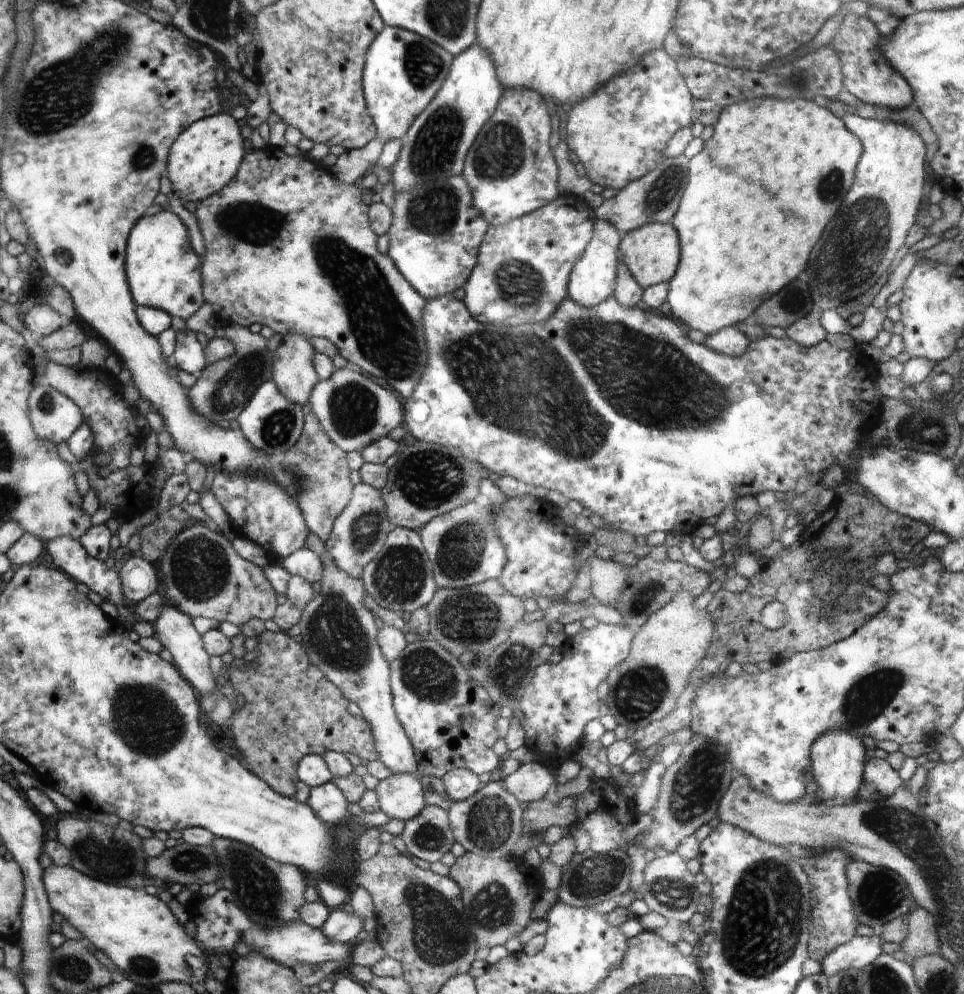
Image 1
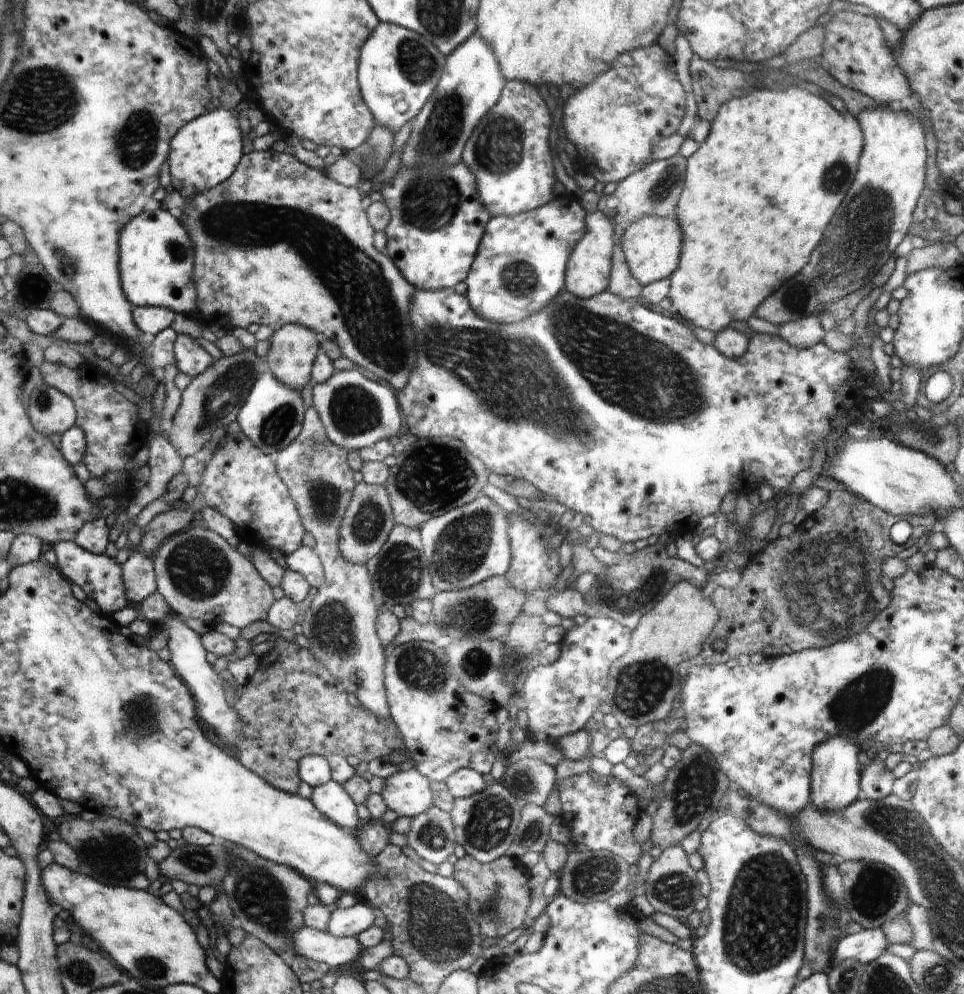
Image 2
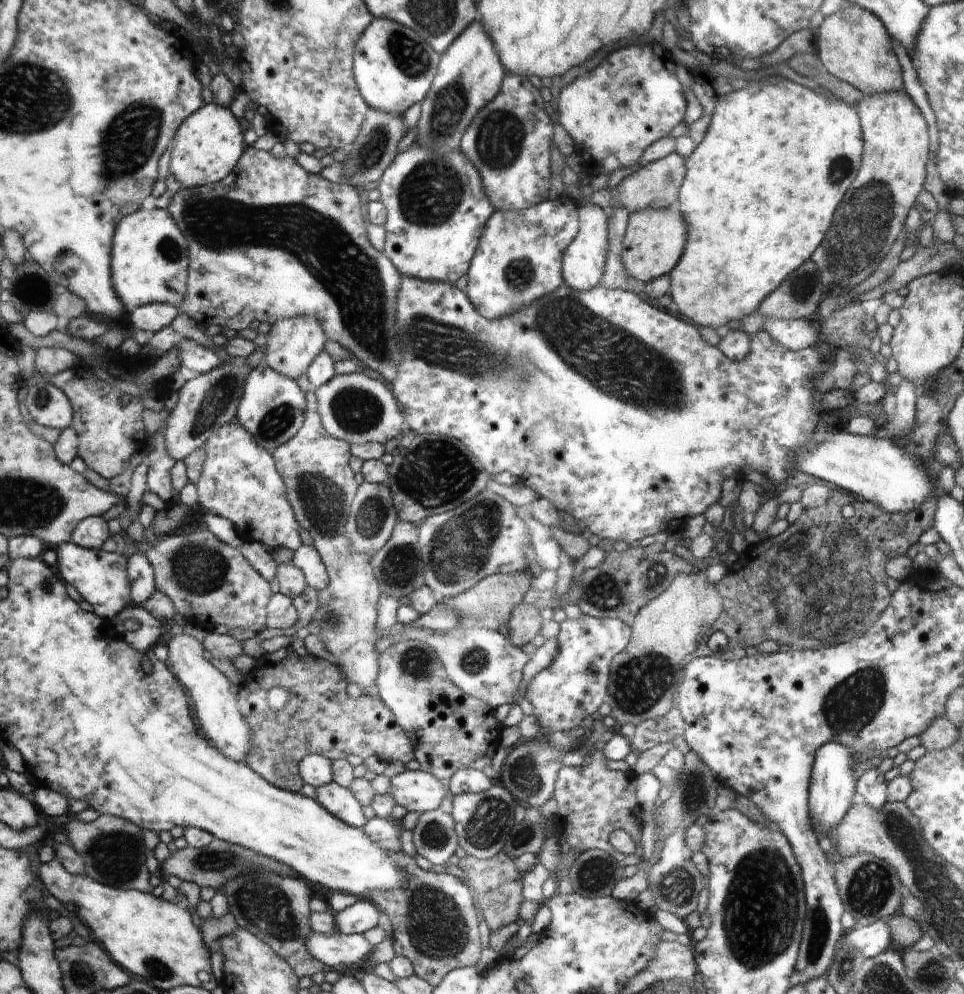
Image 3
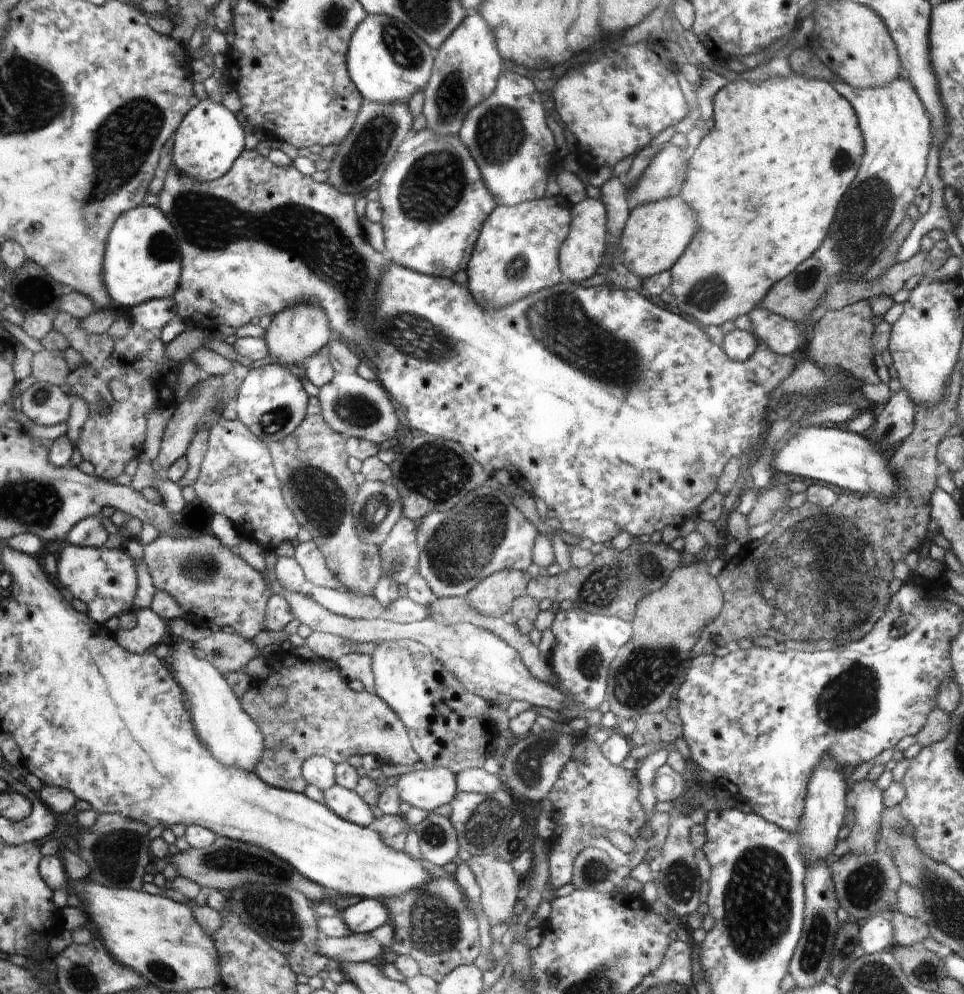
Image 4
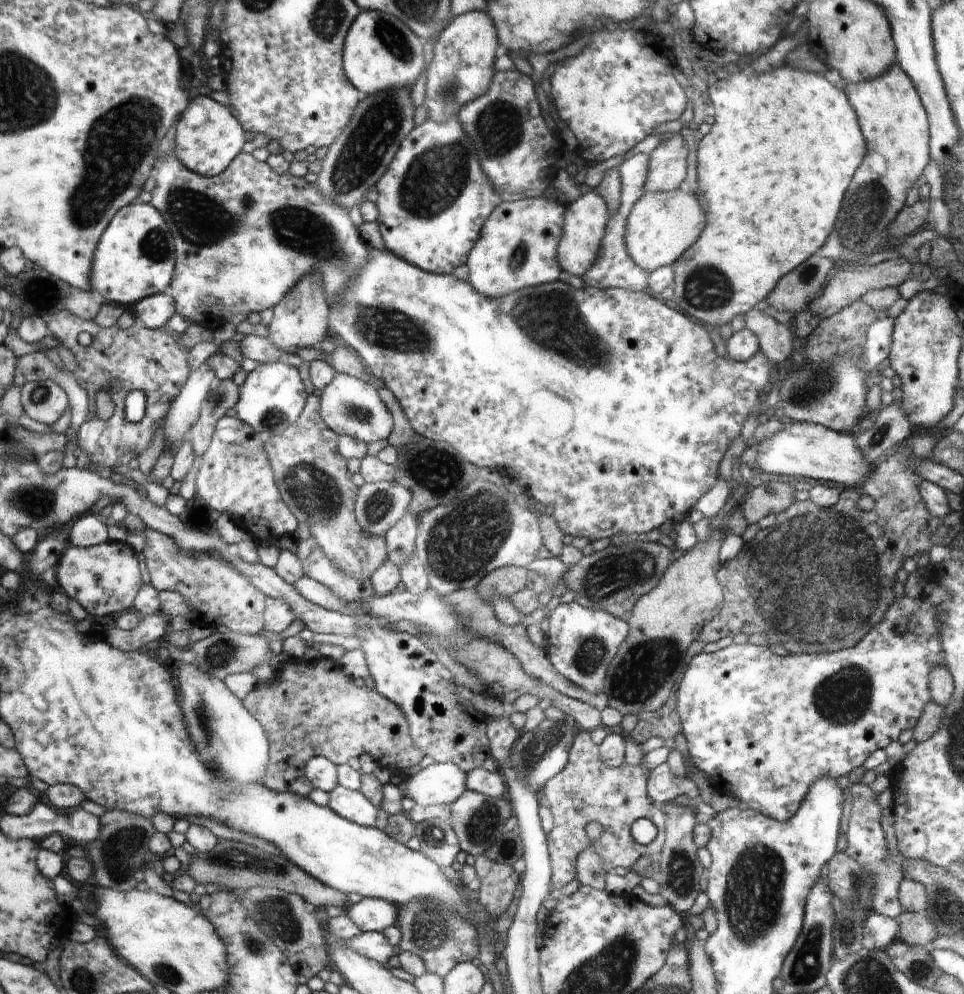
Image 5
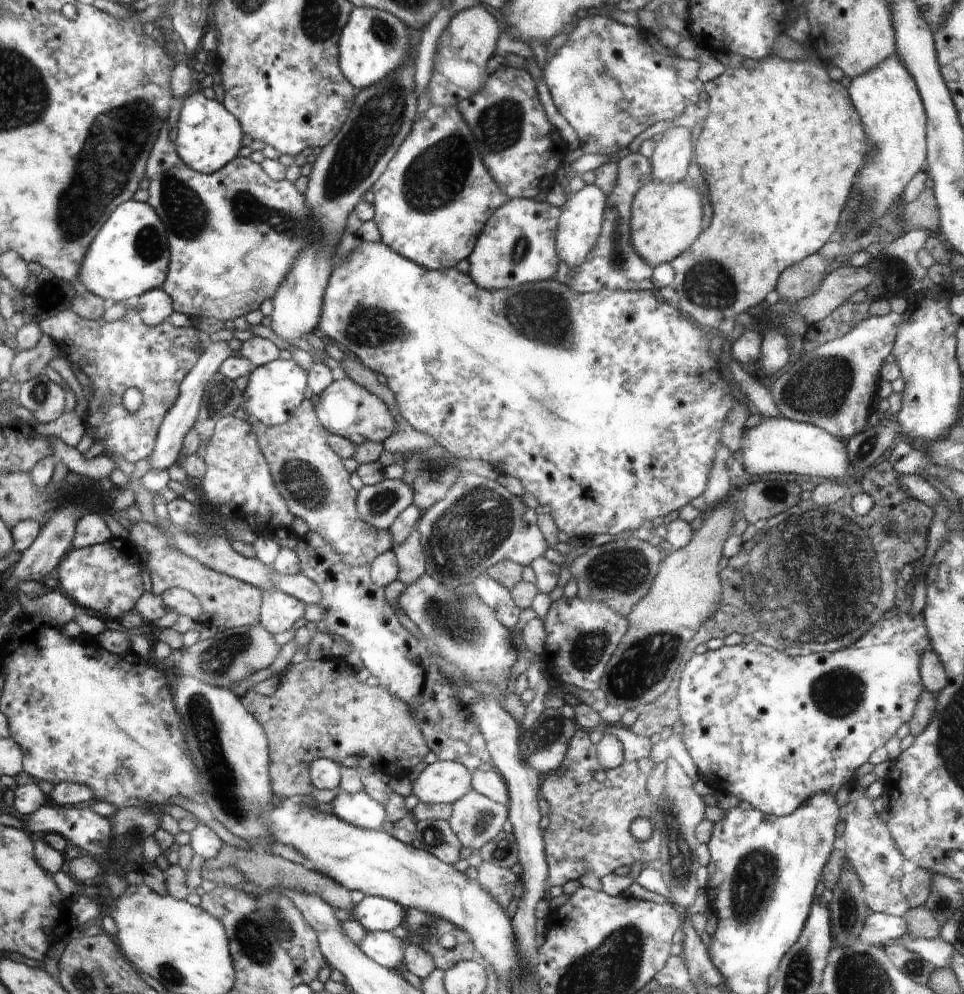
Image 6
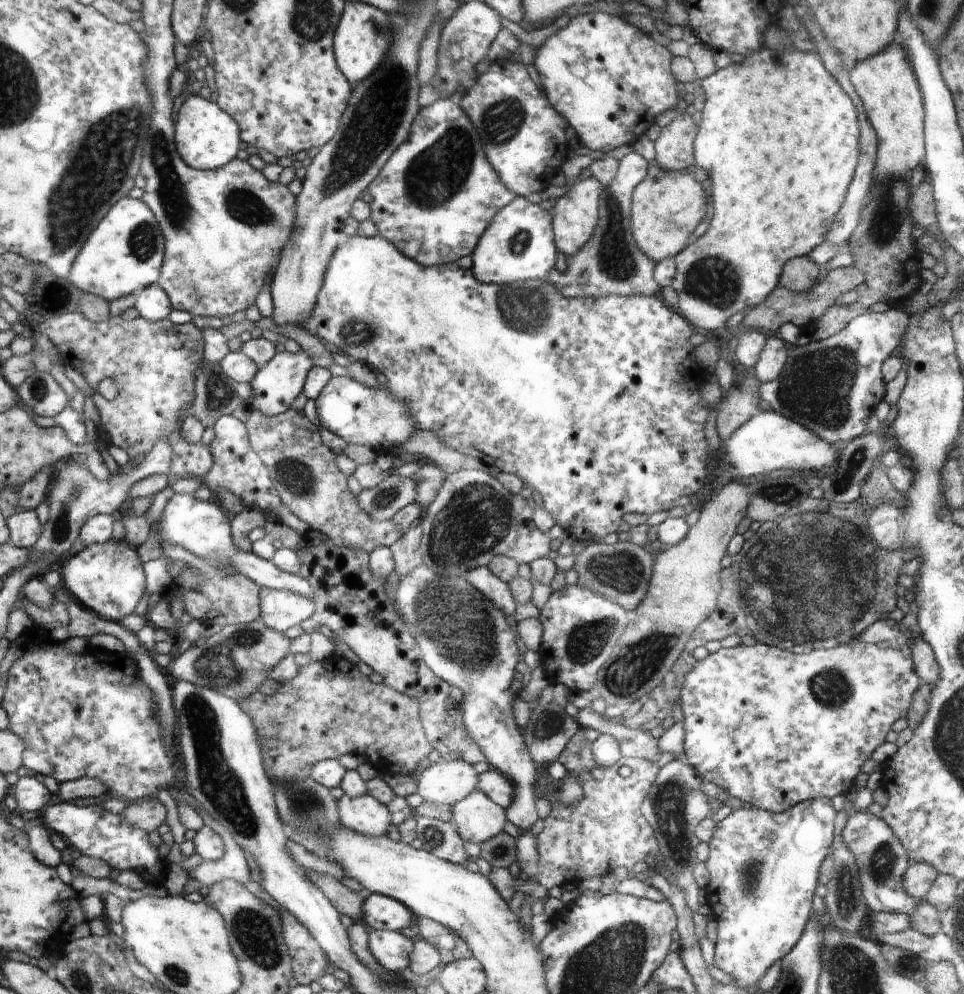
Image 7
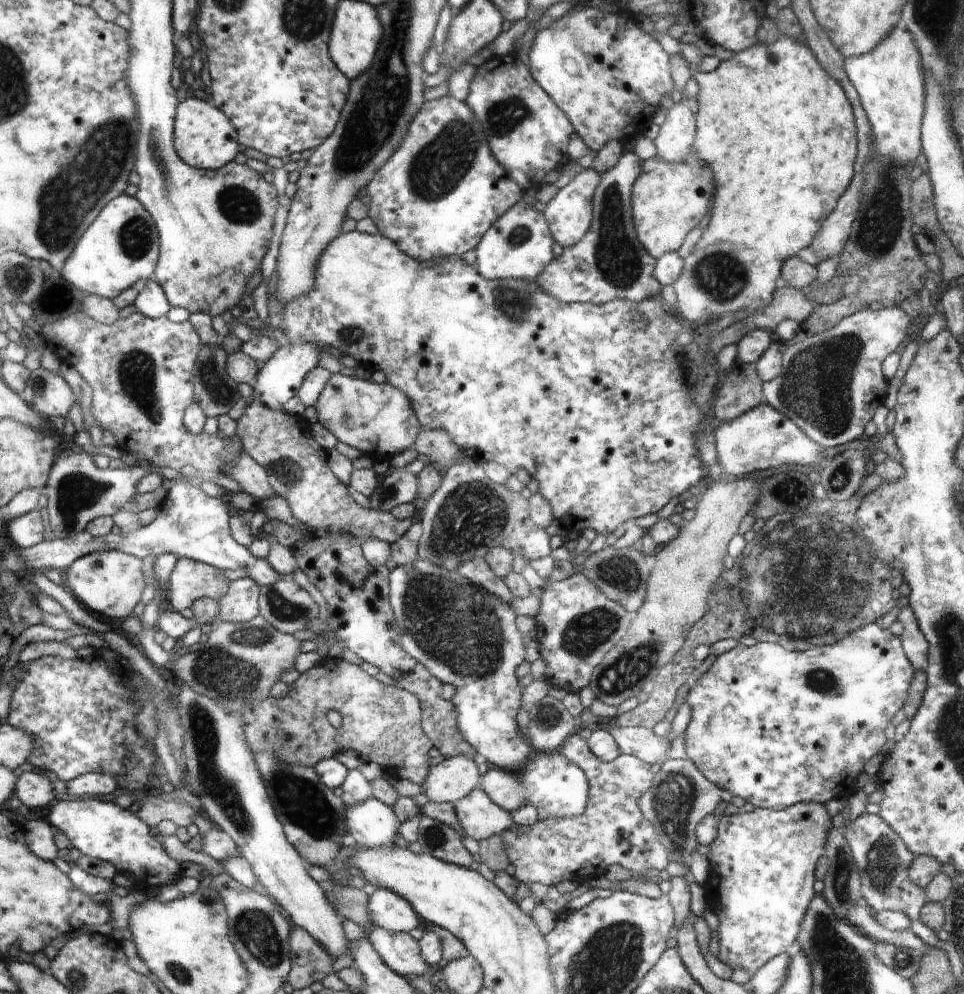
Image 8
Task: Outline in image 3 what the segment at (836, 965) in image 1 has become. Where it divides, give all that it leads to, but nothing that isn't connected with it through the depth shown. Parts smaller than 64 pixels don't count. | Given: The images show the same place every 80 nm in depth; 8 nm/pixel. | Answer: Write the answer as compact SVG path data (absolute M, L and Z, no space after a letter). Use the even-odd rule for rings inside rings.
M882 921L863 927L856 926L845 932L843 942L848 947L857 948L865 959L875 957L886 949L894 947L888 925Z

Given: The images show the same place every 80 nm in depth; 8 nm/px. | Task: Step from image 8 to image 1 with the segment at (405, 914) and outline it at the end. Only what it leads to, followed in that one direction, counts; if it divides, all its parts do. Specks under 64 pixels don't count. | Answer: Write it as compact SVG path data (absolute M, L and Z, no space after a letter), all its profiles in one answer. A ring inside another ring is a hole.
M343 908L330 911L320 932L333 943L352 946L356 936L363 929L363 920L353 913L346 913Z

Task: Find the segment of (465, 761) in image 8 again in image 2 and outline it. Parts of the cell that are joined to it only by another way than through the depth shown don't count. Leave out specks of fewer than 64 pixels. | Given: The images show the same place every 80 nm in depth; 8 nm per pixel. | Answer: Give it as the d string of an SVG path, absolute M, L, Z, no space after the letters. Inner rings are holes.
M410 769L405 771L398 771L396 774L384 779L384 786L381 791L382 798L386 803L387 810L395 812L398 817L414 818L422 815L434 806L433 800L435 794L431 789L431 780L425 777L418 770Z

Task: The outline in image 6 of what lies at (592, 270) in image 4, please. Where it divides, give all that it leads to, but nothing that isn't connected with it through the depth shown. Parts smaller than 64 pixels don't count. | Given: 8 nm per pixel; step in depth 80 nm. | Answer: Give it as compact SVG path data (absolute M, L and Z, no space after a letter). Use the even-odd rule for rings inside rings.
M586 184L576 193L570 194L566 202L560 208L558 224L556 228L555 246L558 257L565 261L569 267L580 266L592 252L596 238L602 232L604 222L605 194L594 184Z

